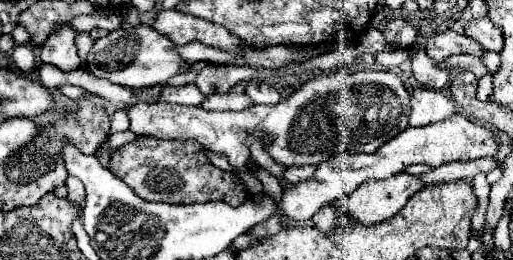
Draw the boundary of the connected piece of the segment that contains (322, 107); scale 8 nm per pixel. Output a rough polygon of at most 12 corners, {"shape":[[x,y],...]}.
{"shape":[[392,71],[314,77],[278,105],[126,109],[144,137],[224,153],[250,193],[256,137],[278,163],[380,149],[408,127]]}

